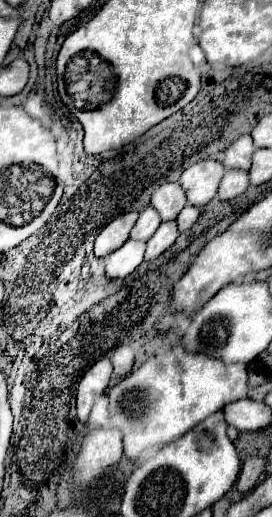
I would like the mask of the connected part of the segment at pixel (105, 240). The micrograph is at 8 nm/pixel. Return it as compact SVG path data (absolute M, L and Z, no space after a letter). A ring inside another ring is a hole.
M130 211L130 213L124 213L120 217L116 217L114 221L110 221L102 231L100 235L96 237L96 243L94 243L94 255L96 257L106 257L110 255L112 251L116 251L118 247L122 247L128 237L130 237L130 229L134 227L138 219L138 211Z

